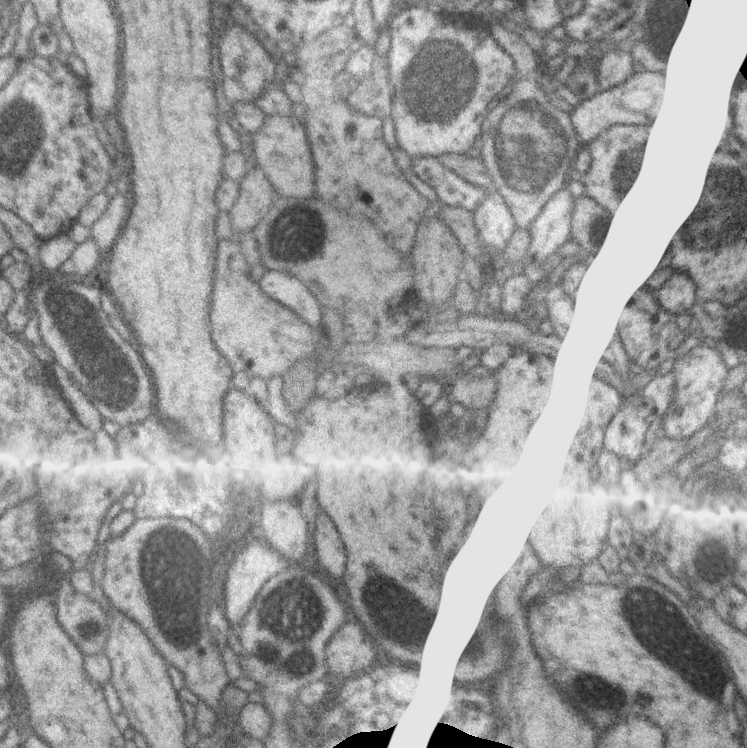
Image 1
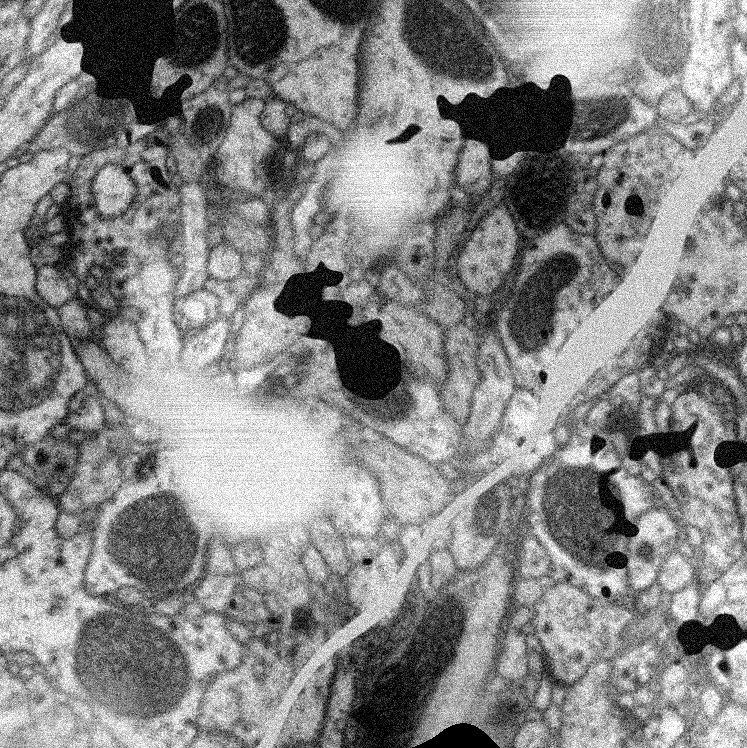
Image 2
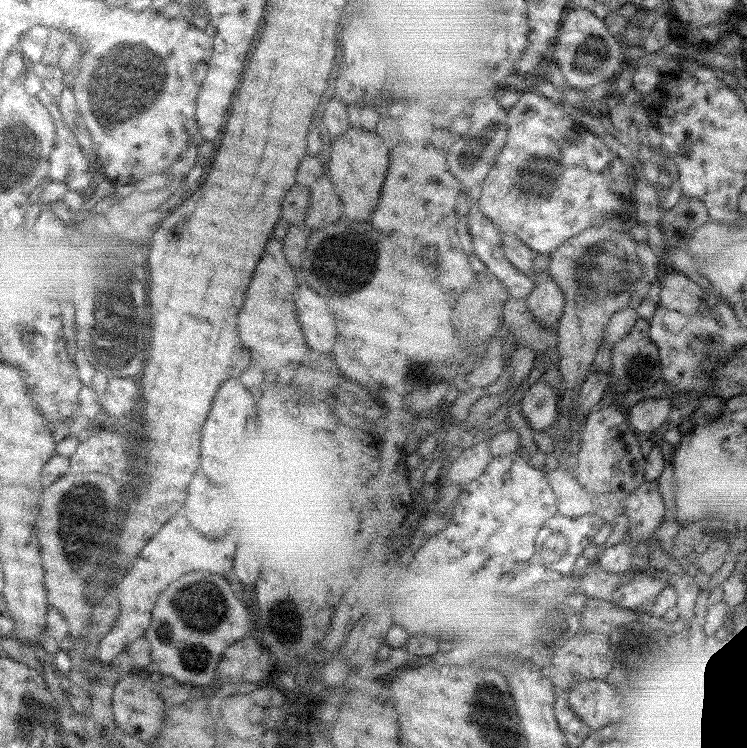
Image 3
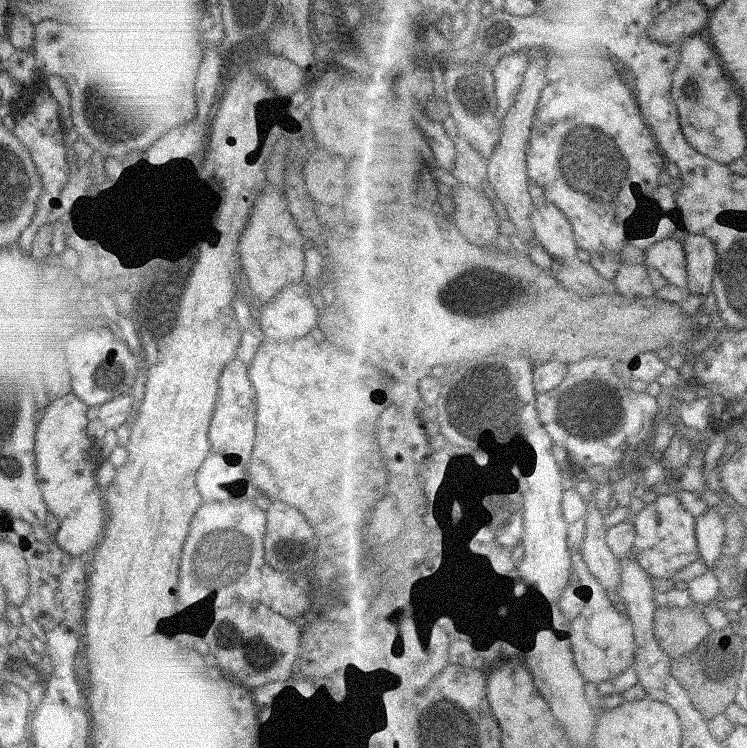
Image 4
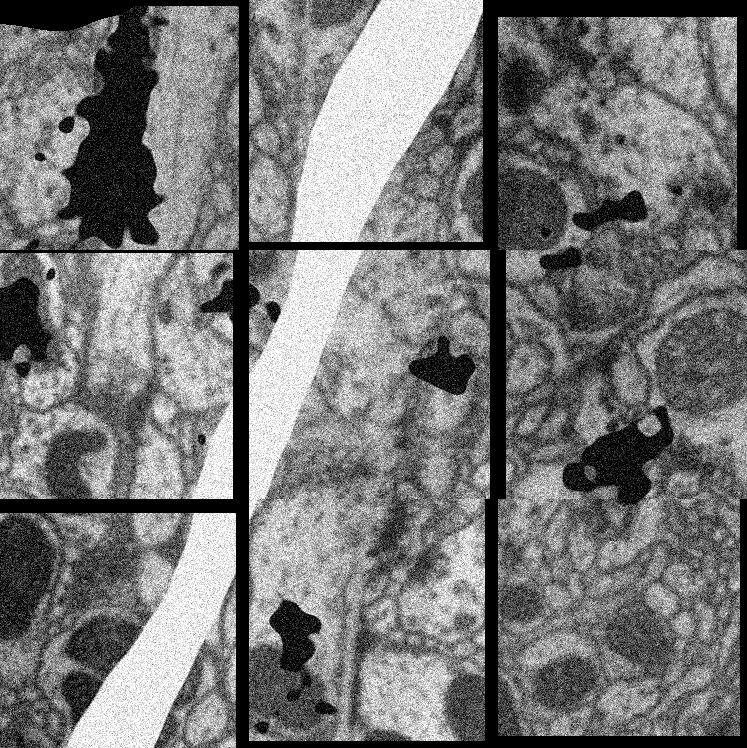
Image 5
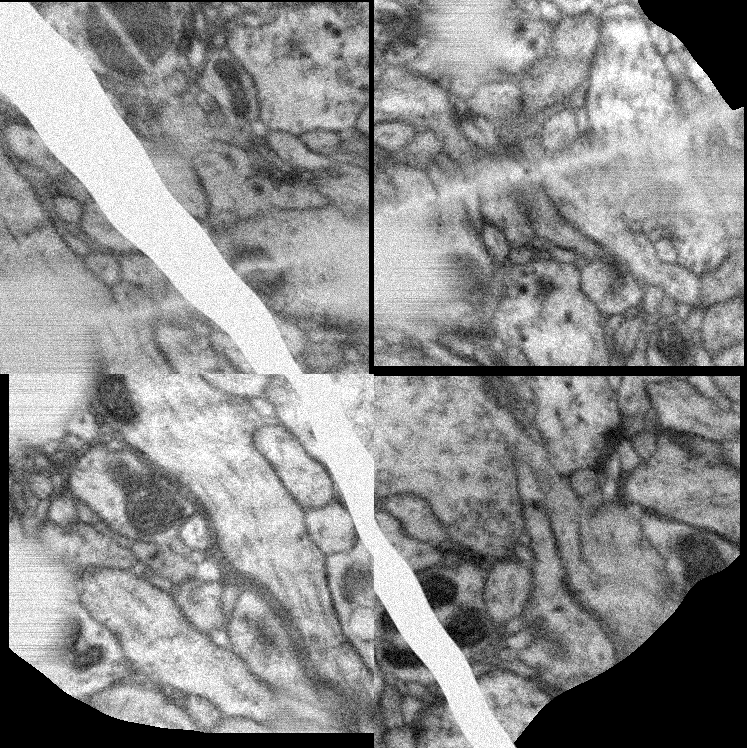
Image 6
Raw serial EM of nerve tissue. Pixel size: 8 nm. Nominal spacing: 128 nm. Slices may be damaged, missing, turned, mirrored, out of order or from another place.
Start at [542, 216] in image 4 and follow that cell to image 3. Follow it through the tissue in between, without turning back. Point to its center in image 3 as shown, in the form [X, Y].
[548, 304]

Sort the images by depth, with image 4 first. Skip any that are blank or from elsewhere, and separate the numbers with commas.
4, 6, 3, 1, 5, 2

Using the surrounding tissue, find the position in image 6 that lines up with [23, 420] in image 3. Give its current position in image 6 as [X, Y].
[158, 623]

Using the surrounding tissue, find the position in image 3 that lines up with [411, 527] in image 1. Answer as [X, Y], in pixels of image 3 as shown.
[336, 577]

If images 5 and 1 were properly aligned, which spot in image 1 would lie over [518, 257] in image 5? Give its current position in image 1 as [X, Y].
[446, 141]

